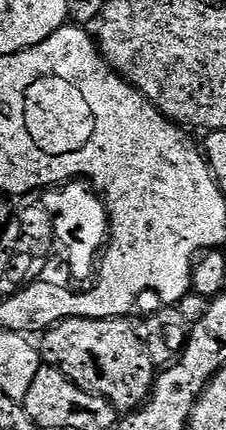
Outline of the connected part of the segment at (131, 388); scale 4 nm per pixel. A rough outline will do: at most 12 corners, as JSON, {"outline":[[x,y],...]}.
{"outline":[[72,317],[41,360],[118,411],[155,380],[133,321]]}

